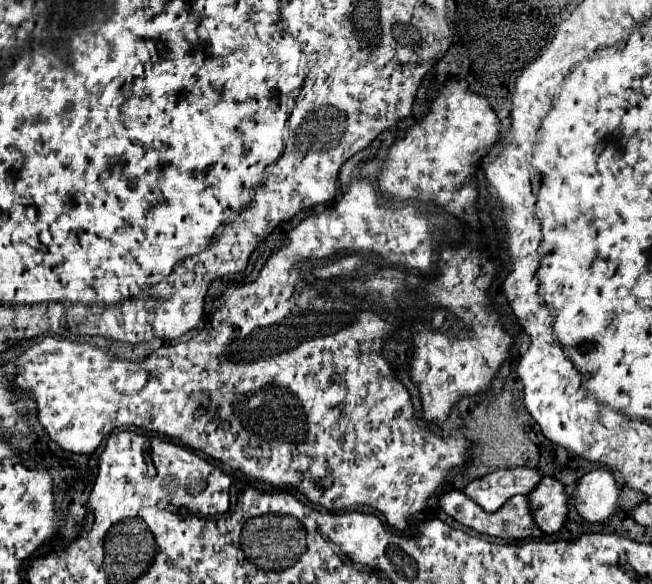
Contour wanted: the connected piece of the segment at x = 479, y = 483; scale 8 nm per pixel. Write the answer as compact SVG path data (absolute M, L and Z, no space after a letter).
M529 467L499 469L481 479L471 481L465 487L465 493L481 505L487 513L497 511L513 495L529 495L541 481L541 475Z

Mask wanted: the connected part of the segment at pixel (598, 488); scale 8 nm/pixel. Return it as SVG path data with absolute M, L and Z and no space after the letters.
M597 469L583 475L573 497L579 515L591 523L607 521L619 507L619 489L611 471Z

